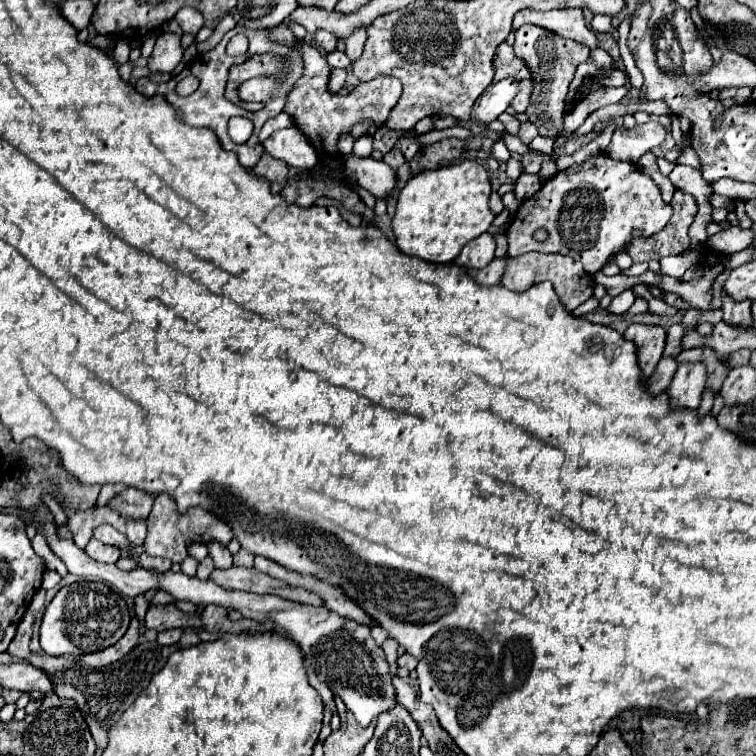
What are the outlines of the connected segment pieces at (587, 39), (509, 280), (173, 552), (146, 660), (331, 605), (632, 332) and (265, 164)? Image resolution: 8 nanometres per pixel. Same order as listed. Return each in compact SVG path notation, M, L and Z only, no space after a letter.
M579 8L571 10L549 10L549 12L537 12L537 10L519 10L513 18L513 30L517 30L523 24L537 24L541 28L553 30L555 34L575 40L579 44L585 44L589 48L599 48L597 34L585 24L583 12Z
M531 252L531 254L523 254L517 258L507 256L507 270L505 276L501 280L501 284L513 292L523 292L527 288L531 288L537 282L549 280L553 282L555 292L559 294L561 302L565 304L567 310L575 310L579 304L583 304L589 296L593 296L593 288L595 282L593 278L583 270L581 262L575 262L573 258L567 258L563 254L541 254L541 252Z
M159 494L155 498L153 510L147 518L147 538L143 542L143 548L149 556L159 556L159 558L167 558L171 562L183 562L185 558L189 558L187 548L191 544L209 544L207 540L217 540L221 544L229 544L229 540L233 538L231 528L225 526L221 520L217 520L213 514L209 514L203 508L189 508L185 514L179 516L175 502L167 496L167 494Z
M141 642L139 646L135 646L135 650L131 650L131 654L127 654L119 662L113 662L111 666L99 668L99 670L79 666L73 656L49 656L49 654L35 656L35 654L31 654L29 662L33 666L45 670L51 676L51 680L55 684L55 694L59 694L61 698L73 698L77 702L77 706L83 712L83 718L93 734L97 748L103 750L107 746L111 726L115 726L115 722L119 722L123 710L127 710L135 702L135 698L141 692L141 684L149 684L151 676L157 674L167 664L169 654L175 650L177 650L175 646L159 646L157 642Z
M259 556L255 558L255 568L263 570L263 574L271 574L273 578L279 578L291 586L299 586L299 588L305 588L305 590L319 594L319 598L323 598L323 606L329 608L331 612L337 612L343 618L351 618L351 620L363 622L363 624L373 624L371 618L355 602L351 602L345 594L341 594L339 588L331 586L329 582L321 582L313 576L295 574L295 572L291 572L291 570L287 570L267 558L259 558Z
M629 324L625 330L625 338L631 338L637 346L639 366L643 376L649 378L663 356L665 348L665 328L663 326L649 326L649 324Z
M263 154L261 160L257 162L257 166L253 168L253 172L257 176L263 176L271 182L271 192L277 194L283 190L283 184L287 184L287 174L289 174L289 166L279 162L277 158L271 158L269 154Z

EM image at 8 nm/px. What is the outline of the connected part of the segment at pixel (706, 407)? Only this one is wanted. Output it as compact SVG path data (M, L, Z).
M705 389L703 394L702 394L702 399L700 406L698 408L699 410L699 418L703 418L705 414L708 414L714 403L714 394L710 389Z

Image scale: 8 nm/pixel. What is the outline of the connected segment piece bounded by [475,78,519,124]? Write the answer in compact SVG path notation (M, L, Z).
M503 78L501 82L491 84L479 100L479 106L475 110L475 118L481 124L495 120L501 112L507 110L507 106L511 104L511 100L515 98L517 92L519 92L519 80L515 80L515 78Z

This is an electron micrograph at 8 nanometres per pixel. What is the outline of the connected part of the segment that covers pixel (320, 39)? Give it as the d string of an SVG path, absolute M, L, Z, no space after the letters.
M317 30L315 32L315 44L317 44L317 48L323 48L325 52L333 52L337 38L335 38L335 34L331 34L327 30Z

